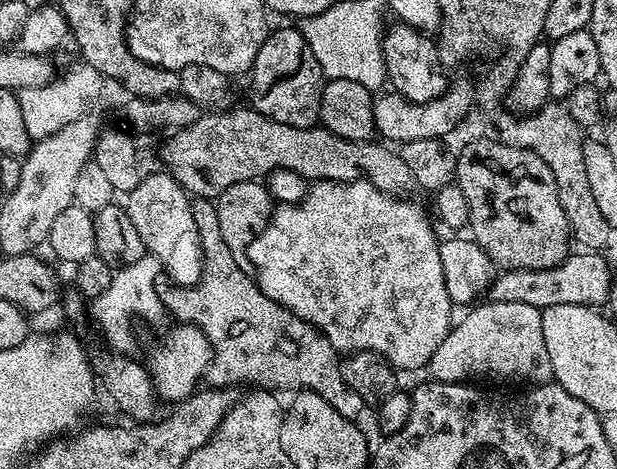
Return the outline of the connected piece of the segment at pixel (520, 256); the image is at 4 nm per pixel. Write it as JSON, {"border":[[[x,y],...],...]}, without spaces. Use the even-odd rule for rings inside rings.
{"border":[[[471,156],[458,158],[457,165],[461,174],[455,181],[459,188],[463,188],[463,196],[467,196],[468,229],[473,241],[483,248],[483,252],[487,252],[494,267],[501,270],[538,270],[551,268],[563,261],[563,226],[569,226],[569,221],[562,212],[563,204],[559,204],[559,192],[553,194],[553,198],[549,198],[549,194],[545,194],[545,198],[537,198],[537,190],[529,190],[529,194],[525,194],[525,186],[521,186],[521,194],[505,194],[505,186],[493,186],[497,178],[489,178],[487,165],[476,163]]]}

